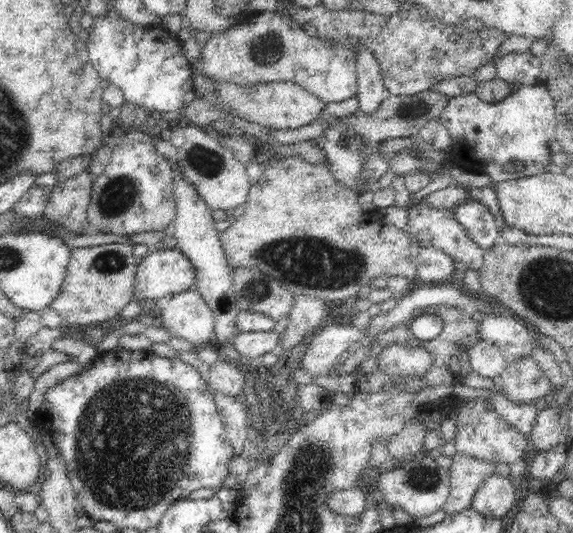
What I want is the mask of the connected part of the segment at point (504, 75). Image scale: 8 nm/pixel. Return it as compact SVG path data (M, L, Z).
M530 51L495 58L493 63L496 78L519 85L536 85L542 68L540 58L533 56Z

